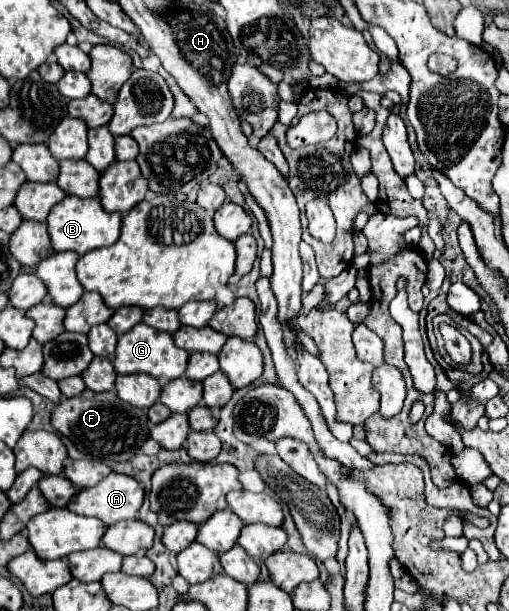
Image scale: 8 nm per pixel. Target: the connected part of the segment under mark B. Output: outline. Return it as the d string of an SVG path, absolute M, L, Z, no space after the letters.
M66 196L48 214L48 234L52 240L54 252L72 250L82 256L90 250L114 244L120 236L120 222L122 222L122 214L104 212L98 198L84 198L82 200L78 196Z

